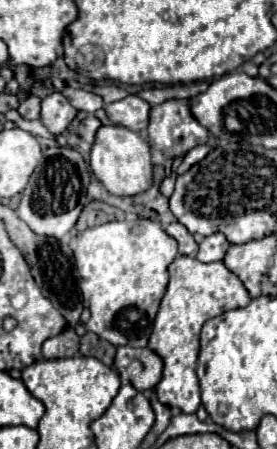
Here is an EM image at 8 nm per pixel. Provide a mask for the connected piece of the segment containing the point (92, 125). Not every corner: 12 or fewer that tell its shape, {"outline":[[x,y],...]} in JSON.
{"outline":[[94,115],[80,121],[78,133],[86,143],[94,143],[102,127]]}

